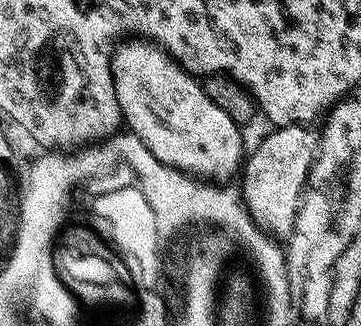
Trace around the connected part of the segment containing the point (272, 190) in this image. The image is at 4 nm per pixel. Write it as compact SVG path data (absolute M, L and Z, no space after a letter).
M280 125L272 128L259 141L255 150L250 150L241 169L242 190L247 192L250 208L265 207L265 215L258 217L258 224L268 237L283 243L293 231L297 219L299 201L303 198L303 189L307 186L309 167L319 147L319 133L305 125Z

